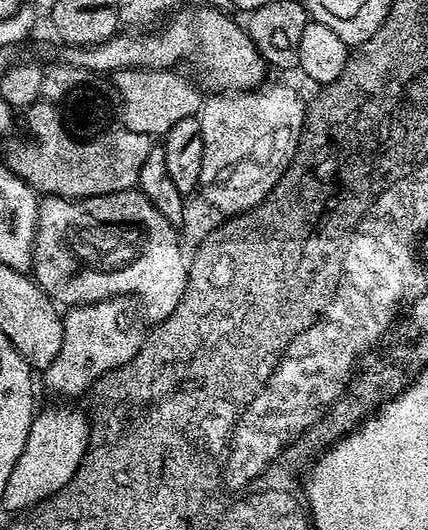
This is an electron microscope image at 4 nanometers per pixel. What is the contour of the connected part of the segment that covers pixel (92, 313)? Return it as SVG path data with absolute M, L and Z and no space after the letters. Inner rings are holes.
M114 296L112 300L78 304L64 313L61 322L63 346L55 362L43 369L45 384L55 395L81 396L84 392L86 395L101 376L122 368L127 362L131 362L131 358L135 358L135 354L139 354L145 344L147 332L146 329L141 329L142 321L135 304L133 309L133 304L132 299Z

